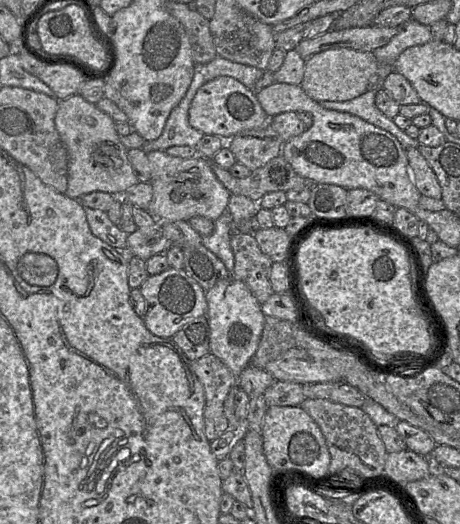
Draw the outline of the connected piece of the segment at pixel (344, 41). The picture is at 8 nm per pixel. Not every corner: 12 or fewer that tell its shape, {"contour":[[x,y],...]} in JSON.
{"contour":[[402,26],[330,29],[294,50],[305,60],[334,48],[372,52]]}

